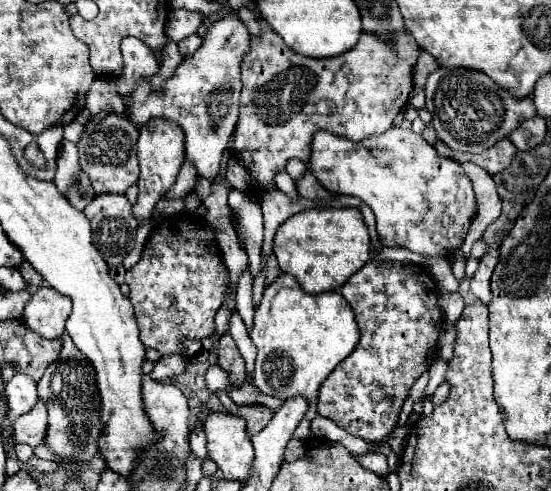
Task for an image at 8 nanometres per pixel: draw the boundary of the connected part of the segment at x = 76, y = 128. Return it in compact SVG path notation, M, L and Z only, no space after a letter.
M68 123L68 125L64 125L64 139L72 141L72 143L78 143L78 137L80 137L84 127L86 125L82 125L82 123Z

